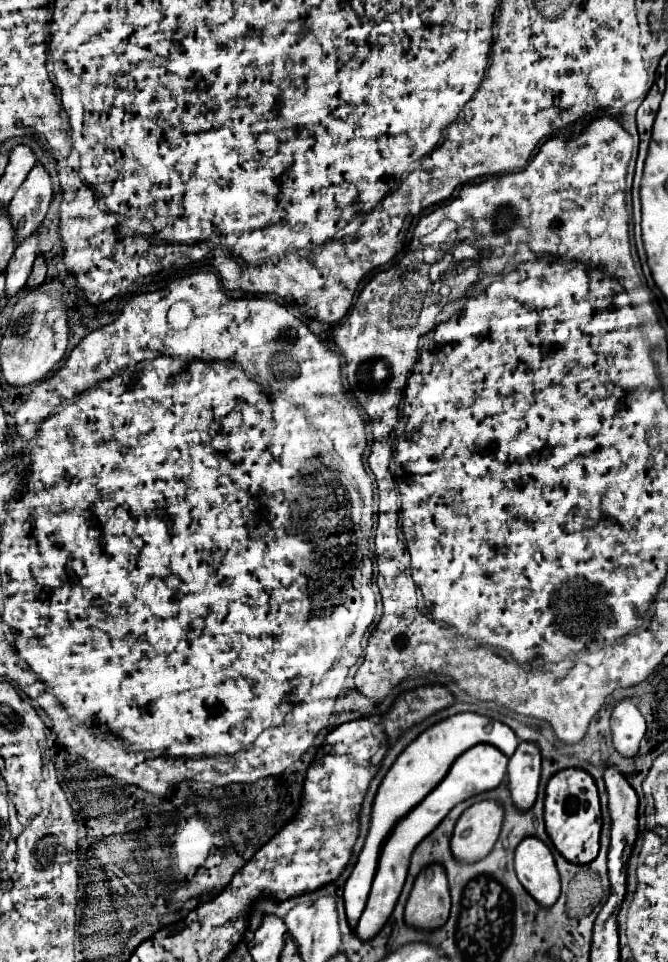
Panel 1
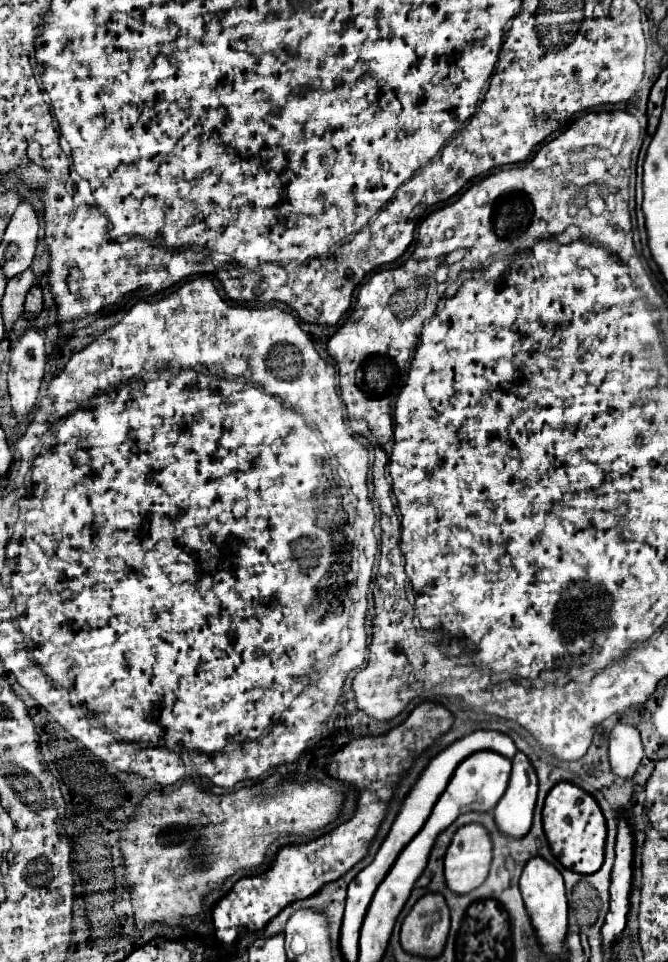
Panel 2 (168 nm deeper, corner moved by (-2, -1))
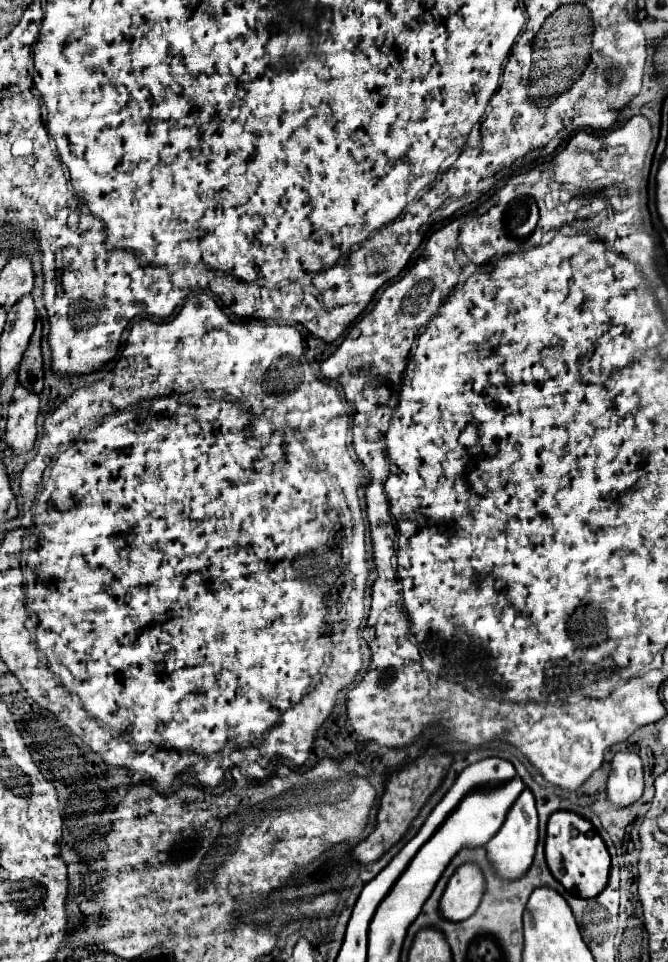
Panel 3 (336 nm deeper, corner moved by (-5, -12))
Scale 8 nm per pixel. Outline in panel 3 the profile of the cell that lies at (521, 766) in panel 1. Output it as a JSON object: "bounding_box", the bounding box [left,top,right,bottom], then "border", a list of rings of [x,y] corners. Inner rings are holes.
{"bounding_box":[486,787,538,879],"border":[[[526,787],[520,797],[516,799],[516,803],[512,805],[512,809],[508,811],[506,815],[506,821],[504,825],[500,827],[500,831],[488,841],[486,845],[486,851],[488,851],[488,857],[496,869],[496,873],[502,877],[502,879],[518,879],[522,877],[532,859],[534,859],[534,851],[536,851],[536,841],[538,841],[538,813],[536,813],[536,801],[534,801],[534,795],[532,791]]]}

